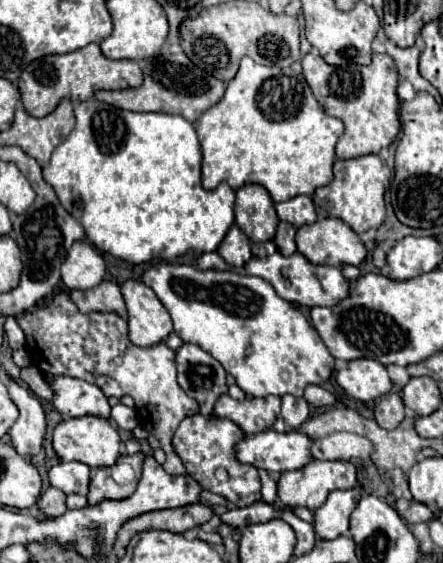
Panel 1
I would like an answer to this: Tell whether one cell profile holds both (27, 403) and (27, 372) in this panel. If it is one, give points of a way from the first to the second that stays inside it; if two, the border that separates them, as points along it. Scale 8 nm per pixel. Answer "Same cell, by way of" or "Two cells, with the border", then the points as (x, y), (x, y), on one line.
Two cells, with the border (19, 381), (25, 384), (42, 401)

